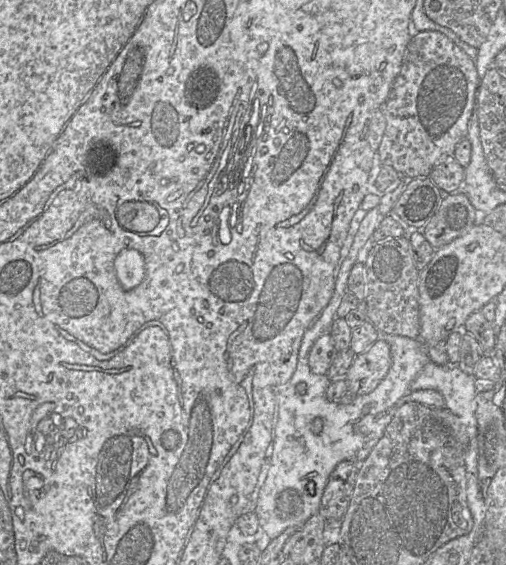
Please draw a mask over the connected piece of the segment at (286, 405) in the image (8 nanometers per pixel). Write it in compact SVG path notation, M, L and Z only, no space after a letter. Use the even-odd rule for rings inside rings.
M375 207L367 211L362 218L354 234L349 253L344 258L336 276L335 289L332 298L304 334L299 348L295 372L288 382L274 388L274 394L277 401L277 417L273 431L273 440L267 450L264 462L269 463L270 468L267 473L267 478L259 491L258 501L254 511L258 516L260 527L266 532L270 539L275 539L288 527L297 525L303 526L311 516L319 512L324 489L330 474L337 464L344 460L354 462L355 464L361 464L363 462L356 462L355 457L359 450L365 448L364 445L370 438L367 437L368 435L360 433L360 427L375 427L374 420L377 418L377 414L385 414L389 408L395 406L399 399L407 393L407 390L414 379L430 362L426 347L419 339L381 334L380 337L382 337L390 346L392 365L387 375L372 392L365 395L357 395L352 403L346 405L327 399L326 390L331 381L326 375L314 374L308 364L309 352L315 341L321 336L330 333L332 324L338 317L337 309L344 294L346 291L349 291L347 288L348 278L353 265L358 262L358 253L360 249L368 242L383 217L384 216L380 213L379 209ZM299 383L305 383L307 385L305 394L299 394L297 392L297 385Z

